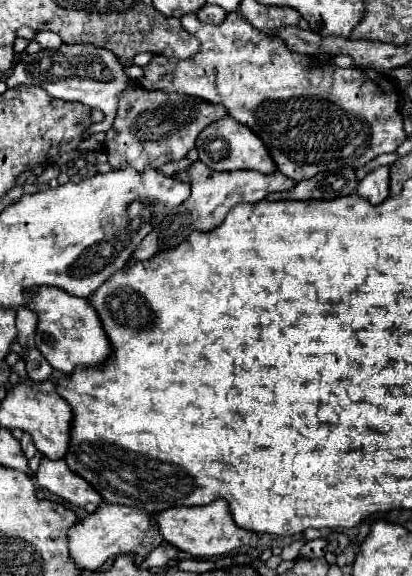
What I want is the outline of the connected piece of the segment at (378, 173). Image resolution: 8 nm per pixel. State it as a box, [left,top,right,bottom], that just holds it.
[358,165,388,205]

